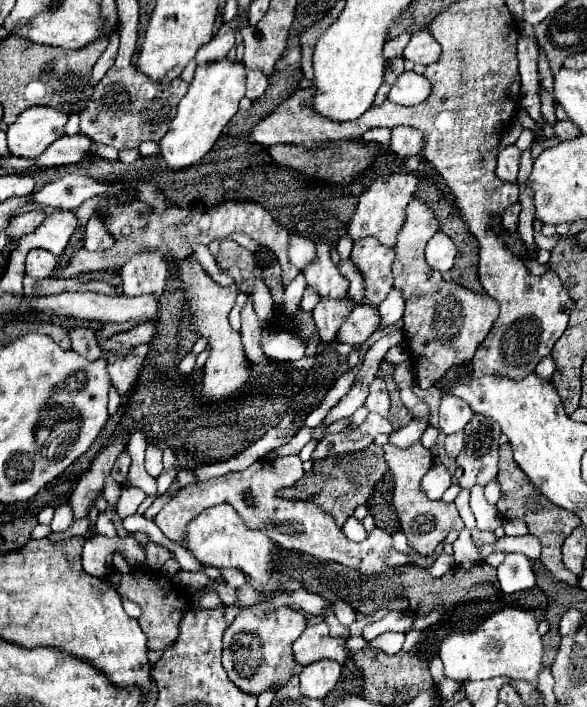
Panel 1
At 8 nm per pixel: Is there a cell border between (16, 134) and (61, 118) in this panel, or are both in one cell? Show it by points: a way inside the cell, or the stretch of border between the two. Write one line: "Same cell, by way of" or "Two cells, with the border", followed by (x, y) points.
Same cell, by way of (38, 126)

